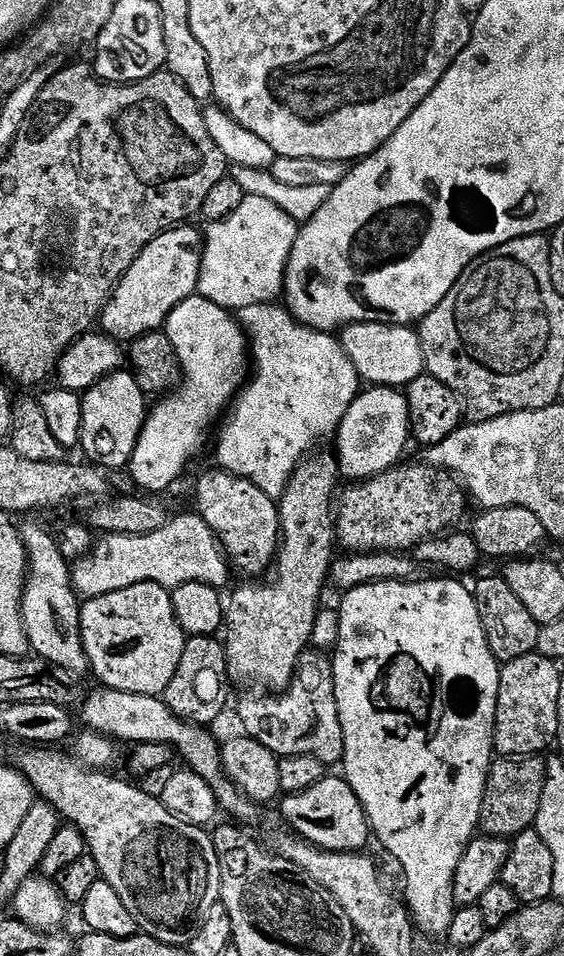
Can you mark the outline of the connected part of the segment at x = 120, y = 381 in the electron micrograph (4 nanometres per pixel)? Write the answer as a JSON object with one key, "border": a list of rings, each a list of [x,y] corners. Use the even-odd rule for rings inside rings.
{"border":[[[131,371],[112,372],[90,386],[90,390],[82,396],[80,448],[89,456],[85,457],[104,470],[127,469],[132,463],[134,446],[138,446],[138,438],[149,411],[149,401],[142,386],[138,386],[138,382],[132,377]]]}

